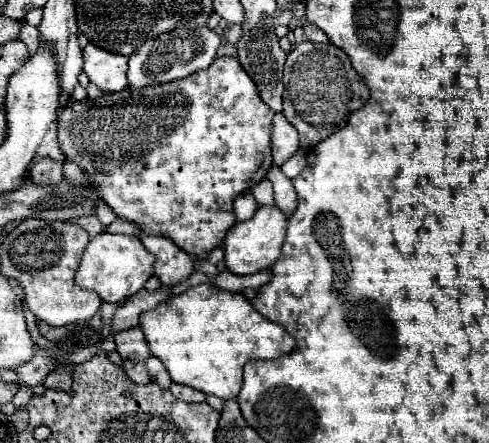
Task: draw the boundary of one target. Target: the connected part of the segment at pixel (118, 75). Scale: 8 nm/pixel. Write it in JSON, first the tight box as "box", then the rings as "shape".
{"box":[85,42,127,92],"shape":[[[89,42],[85,48],[85,74],[89,80],[103,80],[105,92],[125,90],[125,70],[127,56],[105,52],[103,48]]]}

